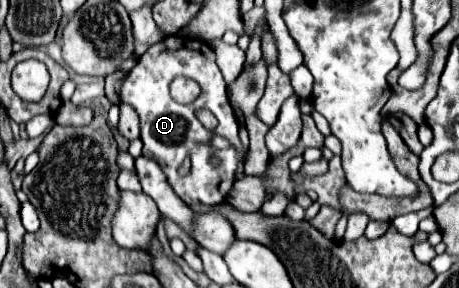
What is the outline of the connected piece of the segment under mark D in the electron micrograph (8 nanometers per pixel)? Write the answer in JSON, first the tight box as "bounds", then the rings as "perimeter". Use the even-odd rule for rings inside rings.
{"bounds":[121,36,239,206],"perimeter":[[[165,36],[161,42],[153,44],[139,60],[137,64],[133,66],[133,70],[127,74],[125,82],[121,84],[121,102],[129,104],[135,108],[135,112],[139,114],[139,120],[141,120],[141,140],[143,140],[143,156],[155,160],[161,170],[165,172],[171,188],[175,190],[175,194],[189,206],[193,204],[209,204],[209,206],[215,206],[215,204],[221,204],[225,200],[225,196],[229,194],[231,186],[233,186],[233,180],[235,180],[235,168],[237,168],[237,148],[239,148],[239,122],[235,120],[235,112],[231,108],[231,102],[229,102],[229,96],[227,96],[227,84],[223,80],[223,74],[215,62],[215,52],[213,48],[207,44],[207,42],[199,42],[199,40],[193,40],[193,38],[181,38],[181,36]],[[175,76],[187,76],[187,78],[193,78],[199,86],[201,86],[201,94],[197,96],[195,102],[189,102],[189,104],[179,104],[175,100],[171,100],[169,96],[169,82],[175,78]],[[201,108],[207,108],[215,114],[215,118],[219,120],[217,128],[215,130],[207,130],[195,116],[197,110]],[[211,134],[221,134],[225,136],[229,142],[231,142],[231,148],[229,150],[215,150],[209,146],[209,138]],[[189,158],[191,160],[191,170],[187,174],[179,174],[179,168],[183,164],[183,160]],[[211,158],[217,158],[219,164],[213,164]]]}

